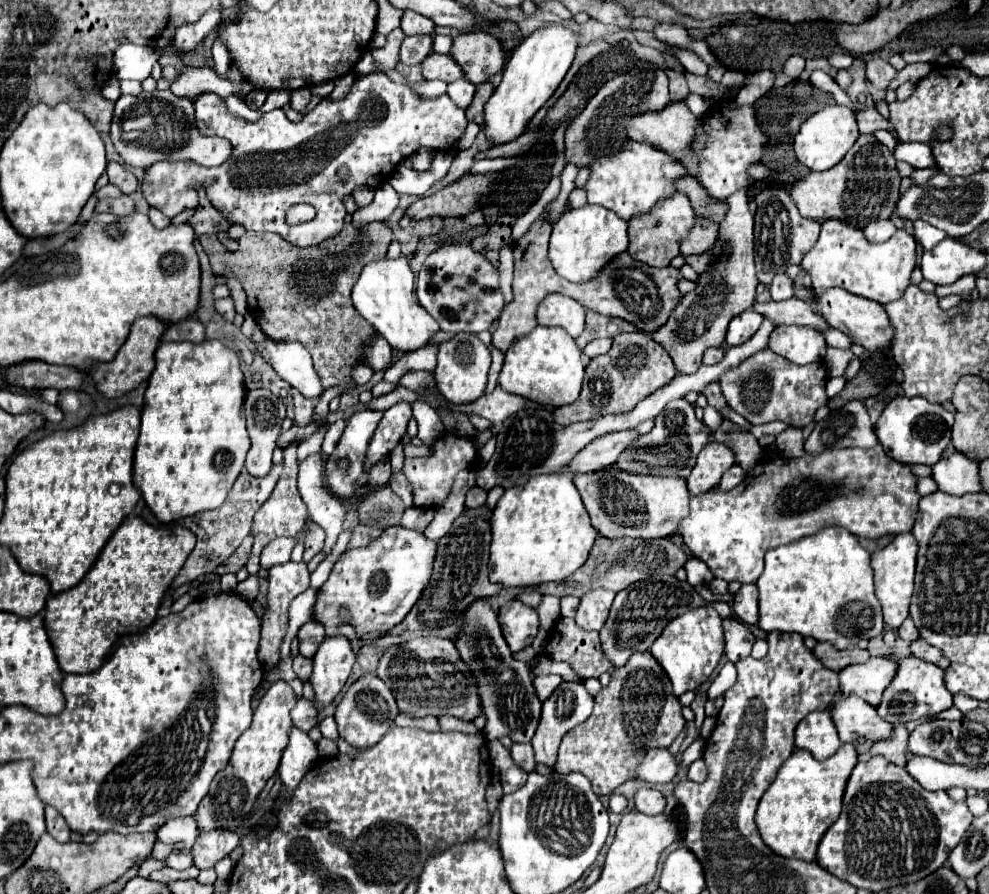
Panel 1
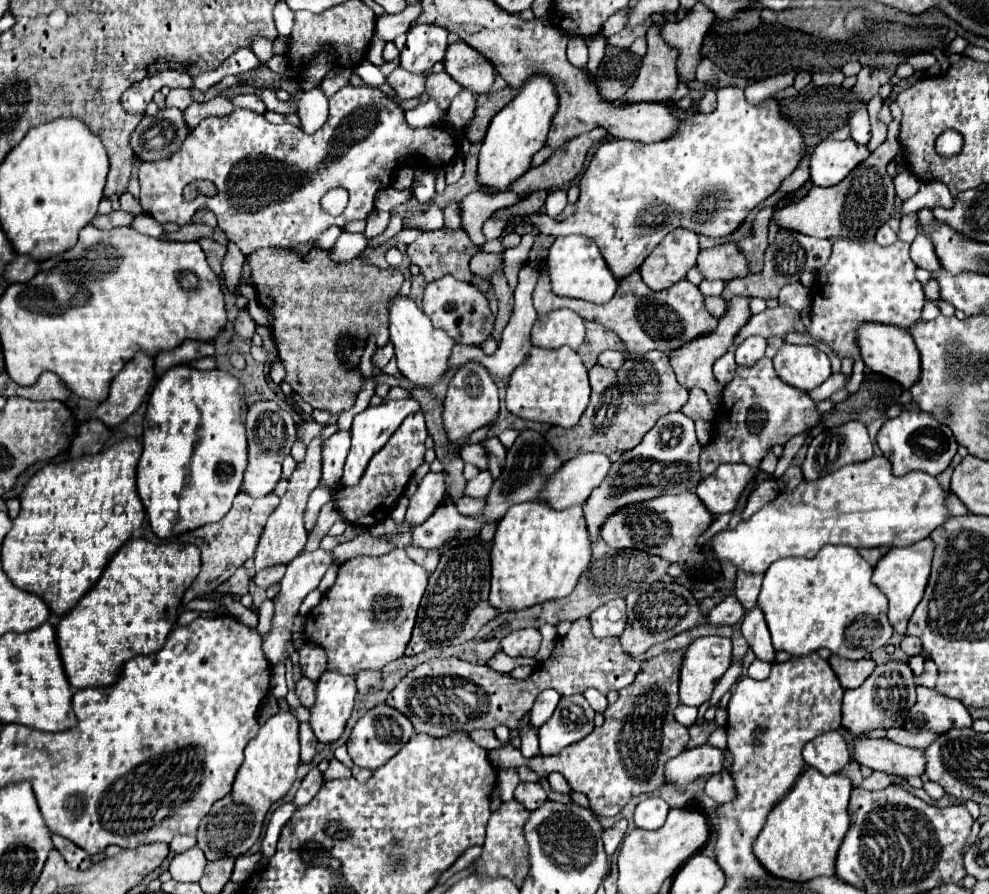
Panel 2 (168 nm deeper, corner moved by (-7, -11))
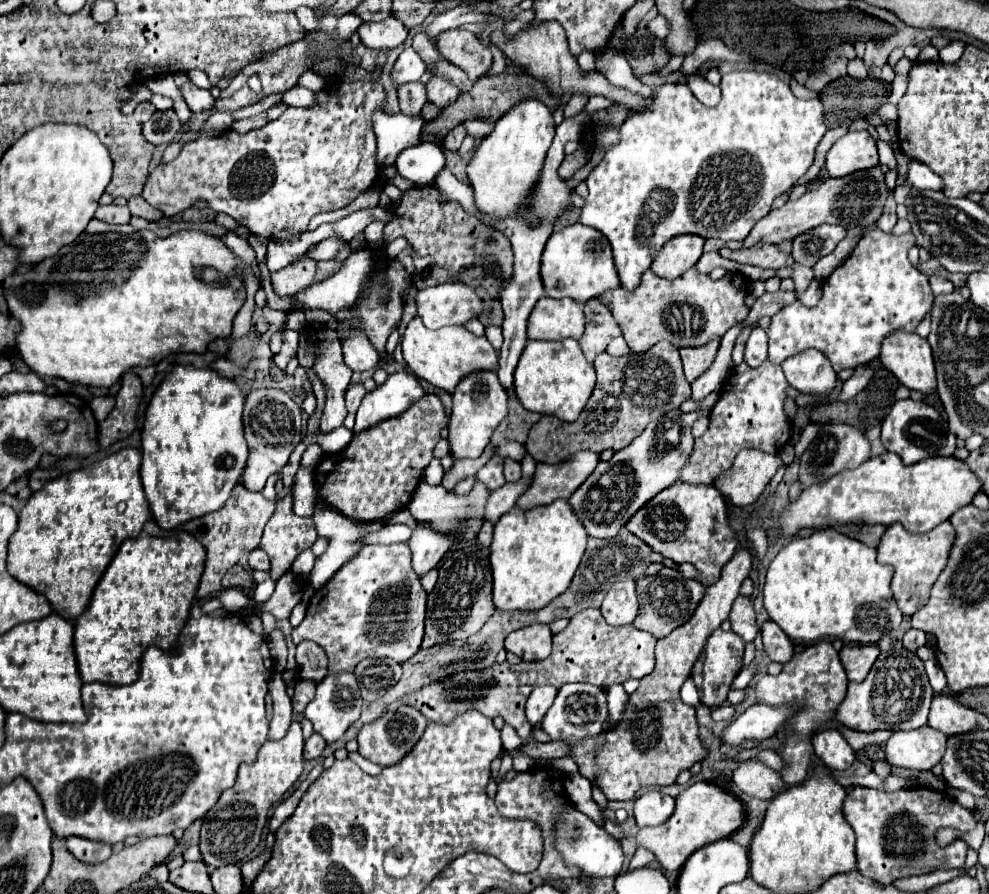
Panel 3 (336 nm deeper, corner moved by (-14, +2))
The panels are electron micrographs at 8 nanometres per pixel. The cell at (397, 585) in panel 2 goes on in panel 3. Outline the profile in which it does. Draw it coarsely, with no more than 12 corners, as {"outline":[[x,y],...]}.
{"outline":[[406,542],[364,546],[320,590],[292,640],[328,672],[404,662],[426,590]]}

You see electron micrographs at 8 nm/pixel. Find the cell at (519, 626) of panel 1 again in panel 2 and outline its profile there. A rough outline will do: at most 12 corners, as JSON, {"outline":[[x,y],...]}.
{"outline":[[519,629],[499,643],[509,657],[533,657],[541,645],[539,629]]}

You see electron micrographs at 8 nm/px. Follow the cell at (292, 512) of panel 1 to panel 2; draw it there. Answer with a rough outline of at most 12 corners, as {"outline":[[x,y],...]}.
{"outline":[[317,435],[269,515],[257,571],[287,565],[307,543],[303,511],[321,483]]}

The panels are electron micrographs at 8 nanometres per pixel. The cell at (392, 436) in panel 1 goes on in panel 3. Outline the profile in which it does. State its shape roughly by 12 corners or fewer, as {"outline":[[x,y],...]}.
{"outline":[[436,394],[316,466],[356,522],[406,508],[448,424]]}

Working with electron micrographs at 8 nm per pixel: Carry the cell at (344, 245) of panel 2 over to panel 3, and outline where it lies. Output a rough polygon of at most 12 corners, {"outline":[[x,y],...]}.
{"outline":[[338,236],[322,240],[308,256],[332,260],[346,246]]}

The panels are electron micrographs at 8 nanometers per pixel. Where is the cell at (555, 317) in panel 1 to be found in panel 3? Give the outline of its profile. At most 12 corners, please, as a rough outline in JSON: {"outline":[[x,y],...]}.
{"outline":[[542,296],[528,318],[528,338],[578,340],[582,304]]}

